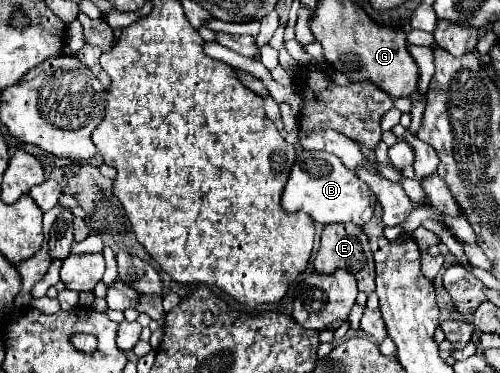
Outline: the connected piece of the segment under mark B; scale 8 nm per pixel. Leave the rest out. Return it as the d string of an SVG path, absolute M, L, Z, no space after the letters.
M297 149L297 159L291 167L289 179L281 193L281 209L285 213L303 211L321 225L331 223L365 225L373 217L375 201L377 199L373 197L373 191L363 181L357 181L355 173L347 169L339 157L327 151L305 151L305 149Z

